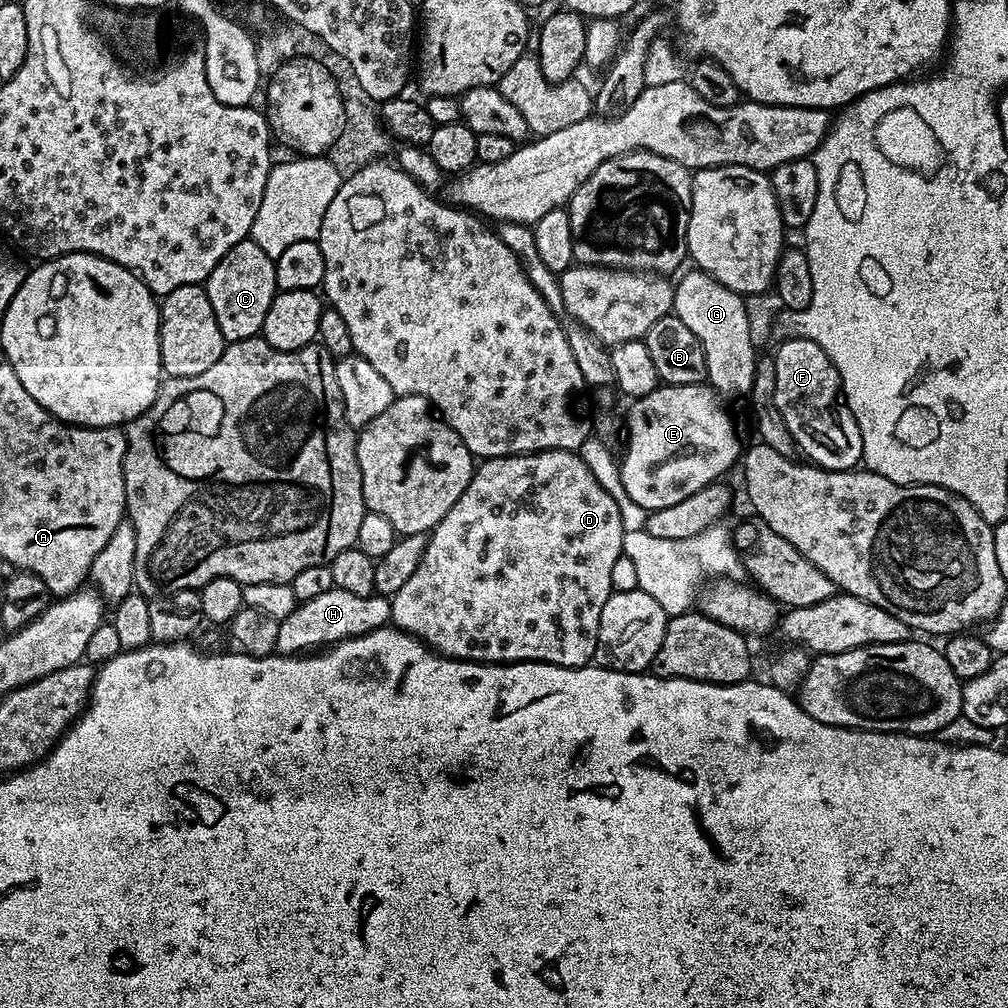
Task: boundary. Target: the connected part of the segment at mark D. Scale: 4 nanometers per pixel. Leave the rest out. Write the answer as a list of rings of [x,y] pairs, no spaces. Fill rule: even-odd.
[[[550,450],[549,452],[527,452],[521,456],[490,456],[481,459],[475,465],[470,482],[466,486],[466,490],[462,490],[462,498],[458,498],[458,502],[454,502],[454,506],[450,506],[446,518],[442,518],[442,522],[438,522],[438,526],[427,533],[424,553],[422,554],[422,562],[418,562],[418,570],[414,570],[414,574],[410,574],[410,578],[402,585],[402,590],[398,590],[390,598],[392,601],[392,619],[391,623],[399,628],[401,632],[407,632],[409,636],[415,636],[427,644],[434,652],[440,653],[441,656],[449,656],[451,660],[470,660],[473,664],[553,664],[559,668],[586,668],[593,663],[596,655],[596,643],[598,642],[598,626],[602,618],[602,606],[606,606],[608,599],[612,597],[612,583],[610,582],[610,573],[614,567],[614,562],[618,562],[618,558],[624,554],[624,528],[622,524],[622,516],[619,514],[618,502],[614,500],[598,484],[594,475],[587,469],[585,462],[576,452],[563,452],[562,450]]]

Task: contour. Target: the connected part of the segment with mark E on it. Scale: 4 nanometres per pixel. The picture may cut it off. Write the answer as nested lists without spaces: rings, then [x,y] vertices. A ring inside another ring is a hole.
[[[661,383],[650,394],[631,401],[632,409],[626,412],[626,445],[624,457],[619,457],[620,476],[626,494],[645,508],[647,513],[662,510],[662,506],[674,506],[690,494],[698,494],[708,484],[715,484],[723,472],[737,467],[742,456],[740,436],[732,416],[723,408],[721,397],[707,383],[666,384]]]

